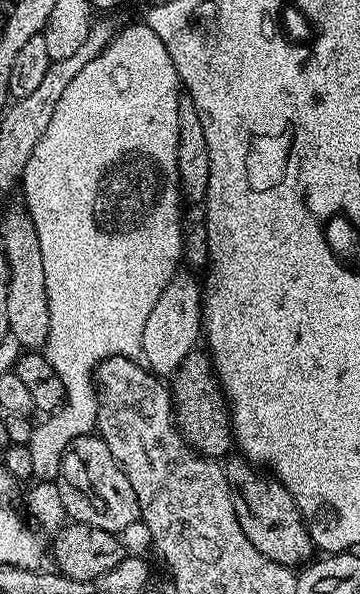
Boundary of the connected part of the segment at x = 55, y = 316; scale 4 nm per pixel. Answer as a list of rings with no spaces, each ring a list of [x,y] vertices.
[[[144,24],[129,26],[118,33],[91,64],[67,84],[59,104],[55,104],[55,112],[51,112],[51,124],[47,124],[47,132],[43,139],[43,148],[31,152],[31,160],[25,165],[25,175],[19,183],[25,189],[24,209],[29,211],[29,218],[39,238],[39,252],[43,252],[43,276],[47,280],[47,304],[49,305],[49,331],[43,347],[45,359],[59,372],[59,380],[63,380],[65,404],[55,413],[44,419],[45,423],[34,425],[33,435],[29,441],[33,478],[42,482],[52,482],[61,477],[61,461],[71,444],[71,440],[79,440],[79,436],[87,436],[97,429],[97,384],[95,371],[98,364],[111,356],[123,356],[134,360],[141,358],[141,341],[143,327],[147,325],[147,316],[151,316],[151,308],[155,308],[163,288],[171,284],[182,265],[181,253],[185,250],[185,226],[181,223],[181,206],[183,195],[179,180],[179,100],[183,97],[183,87],[177,78],[177,69],[159,36],[151,32]]]

